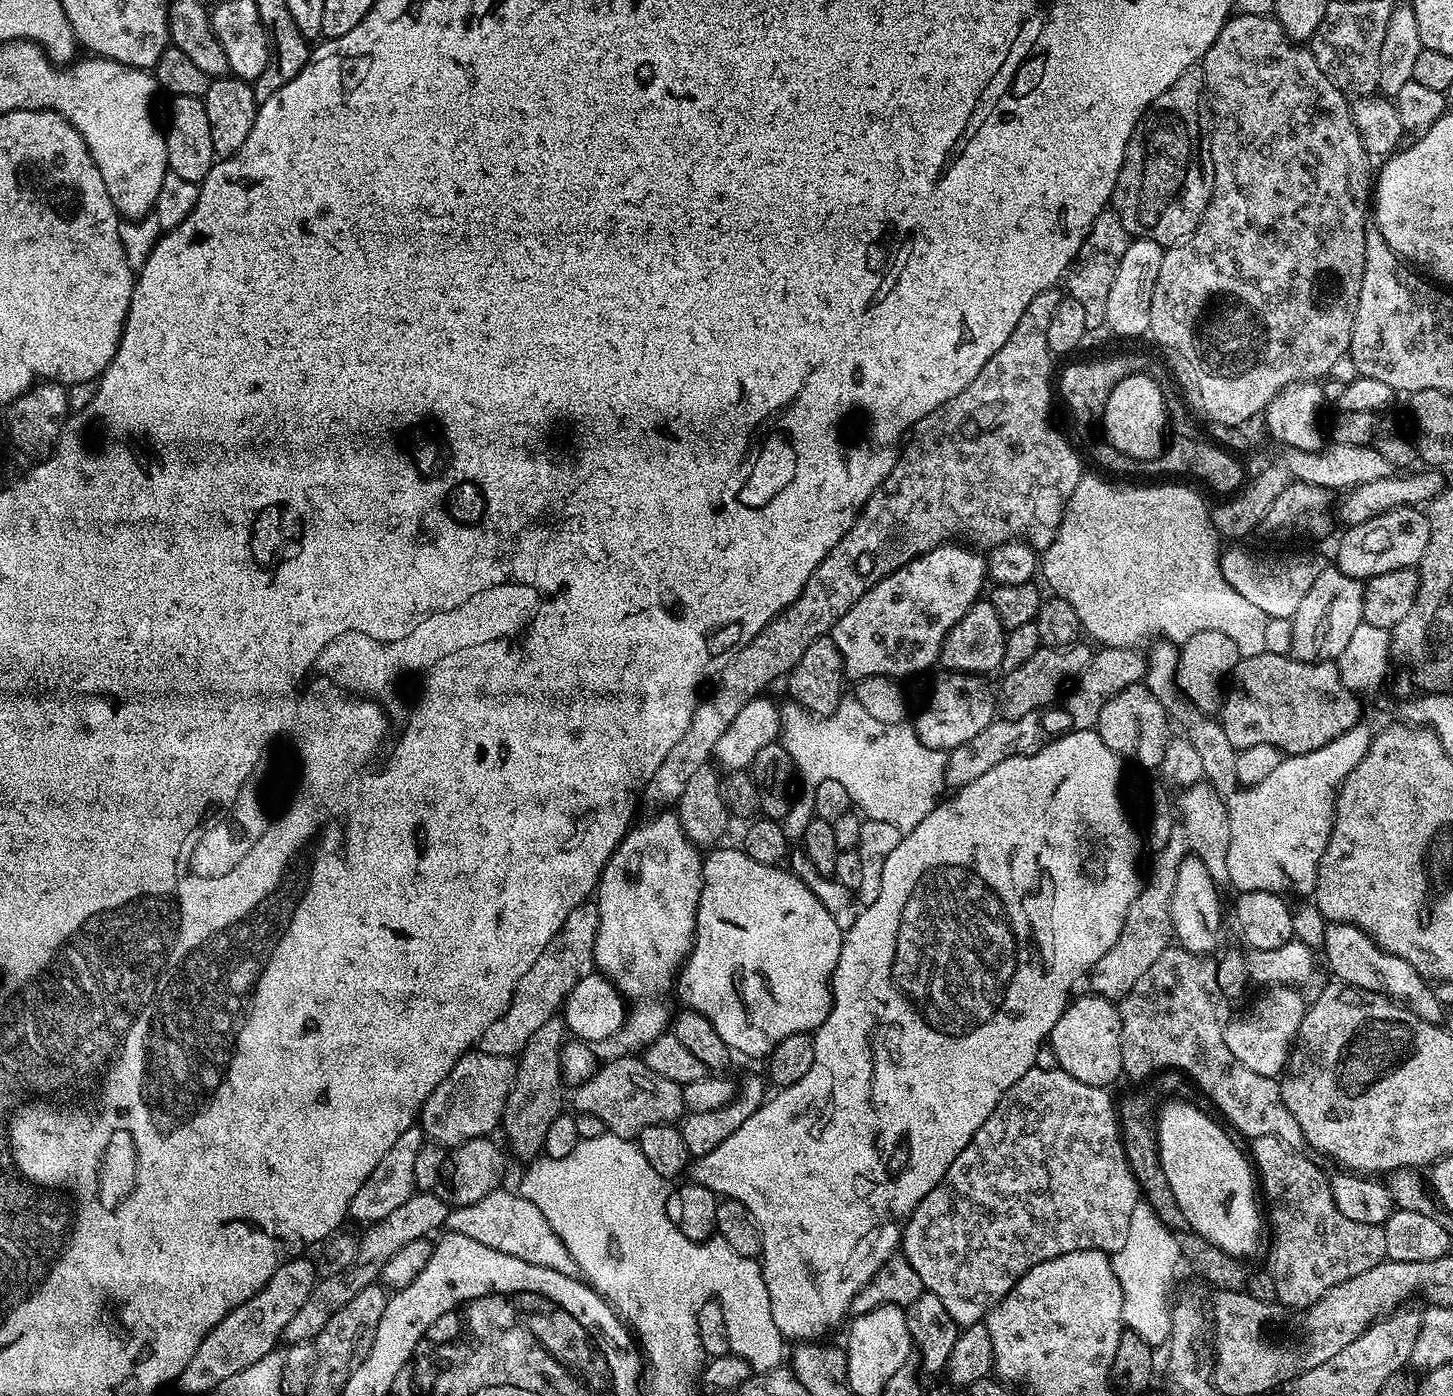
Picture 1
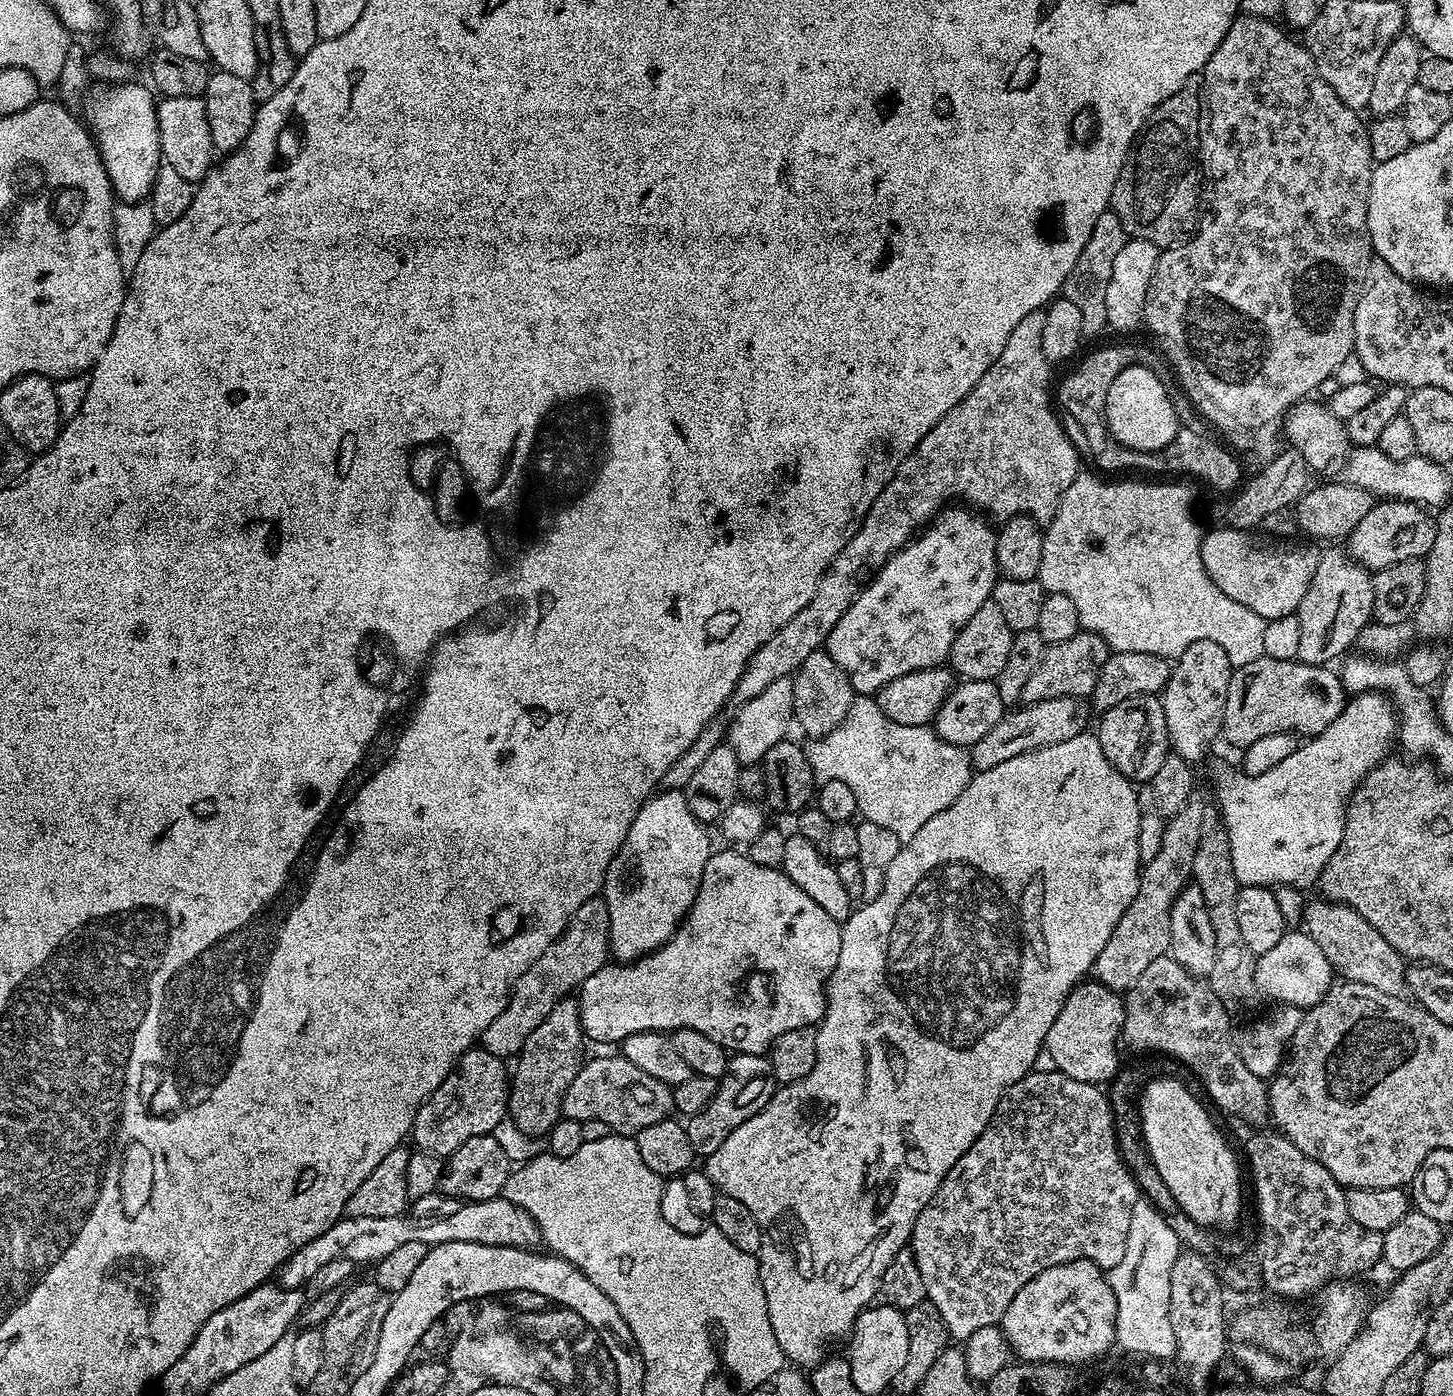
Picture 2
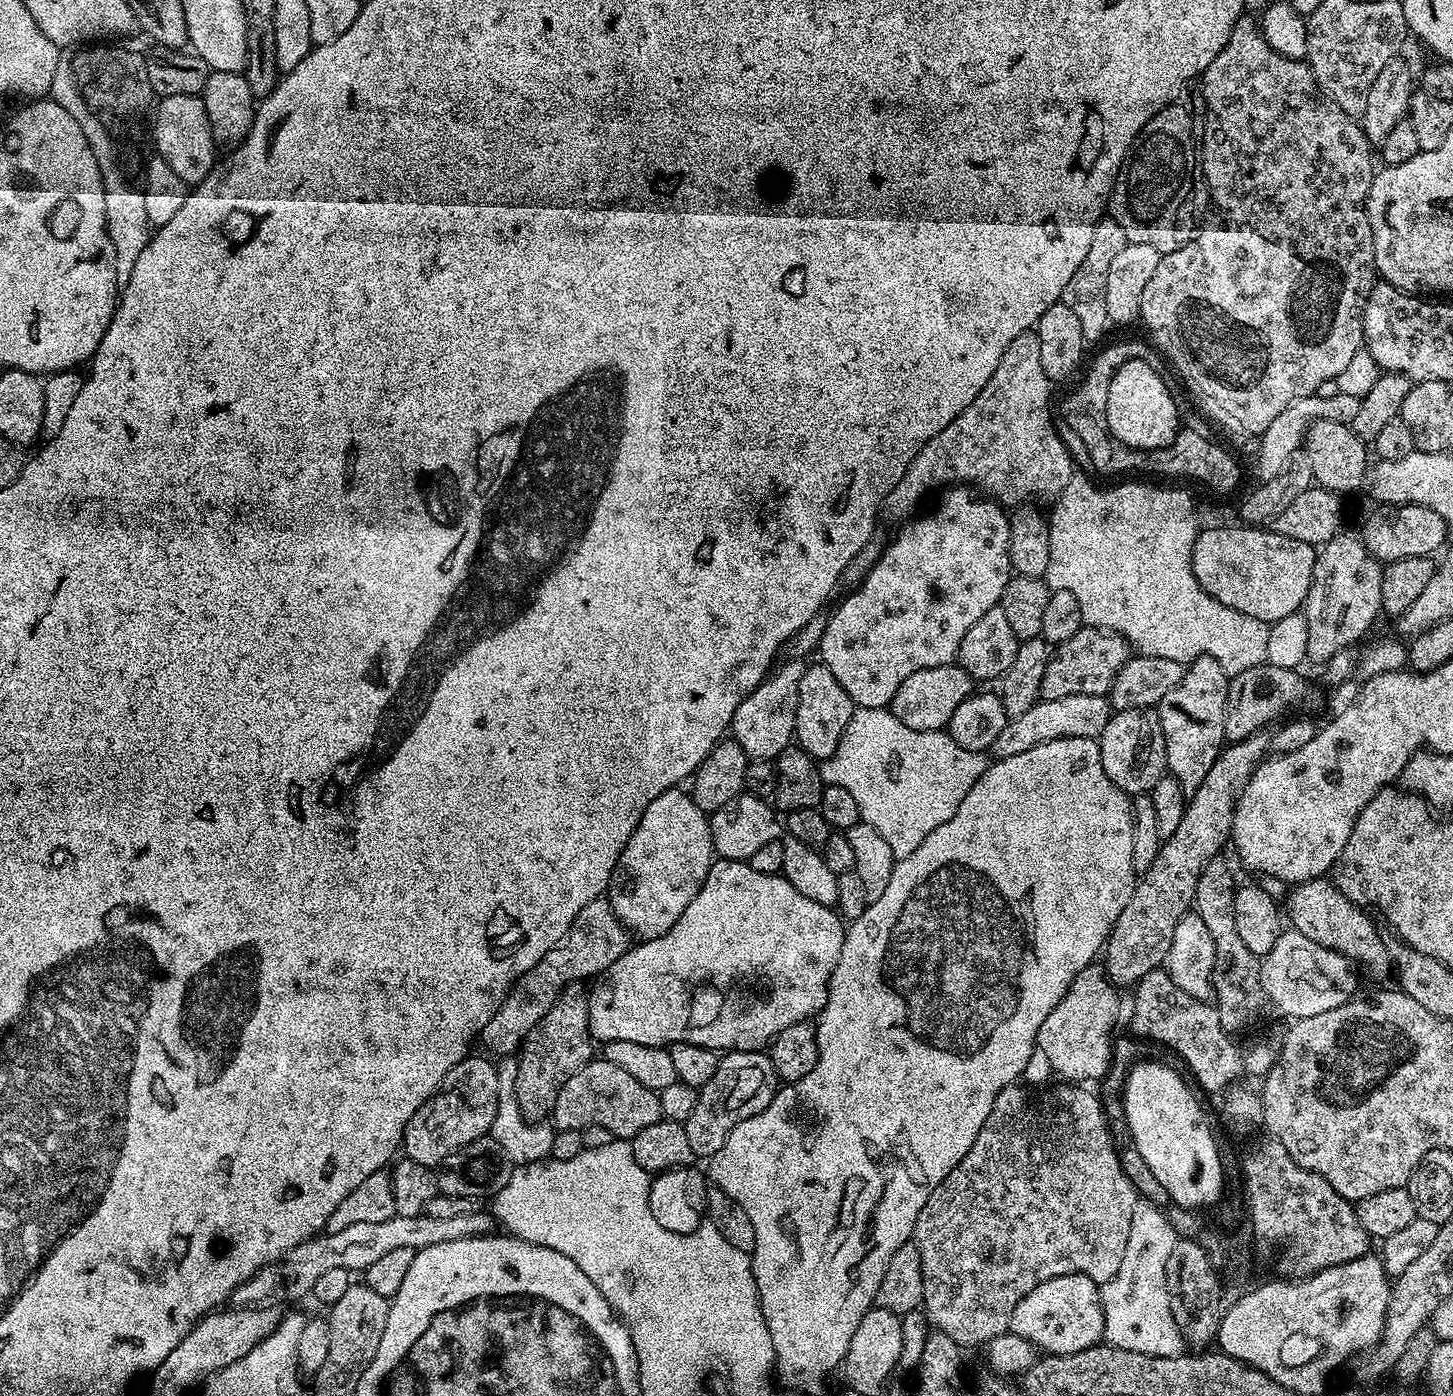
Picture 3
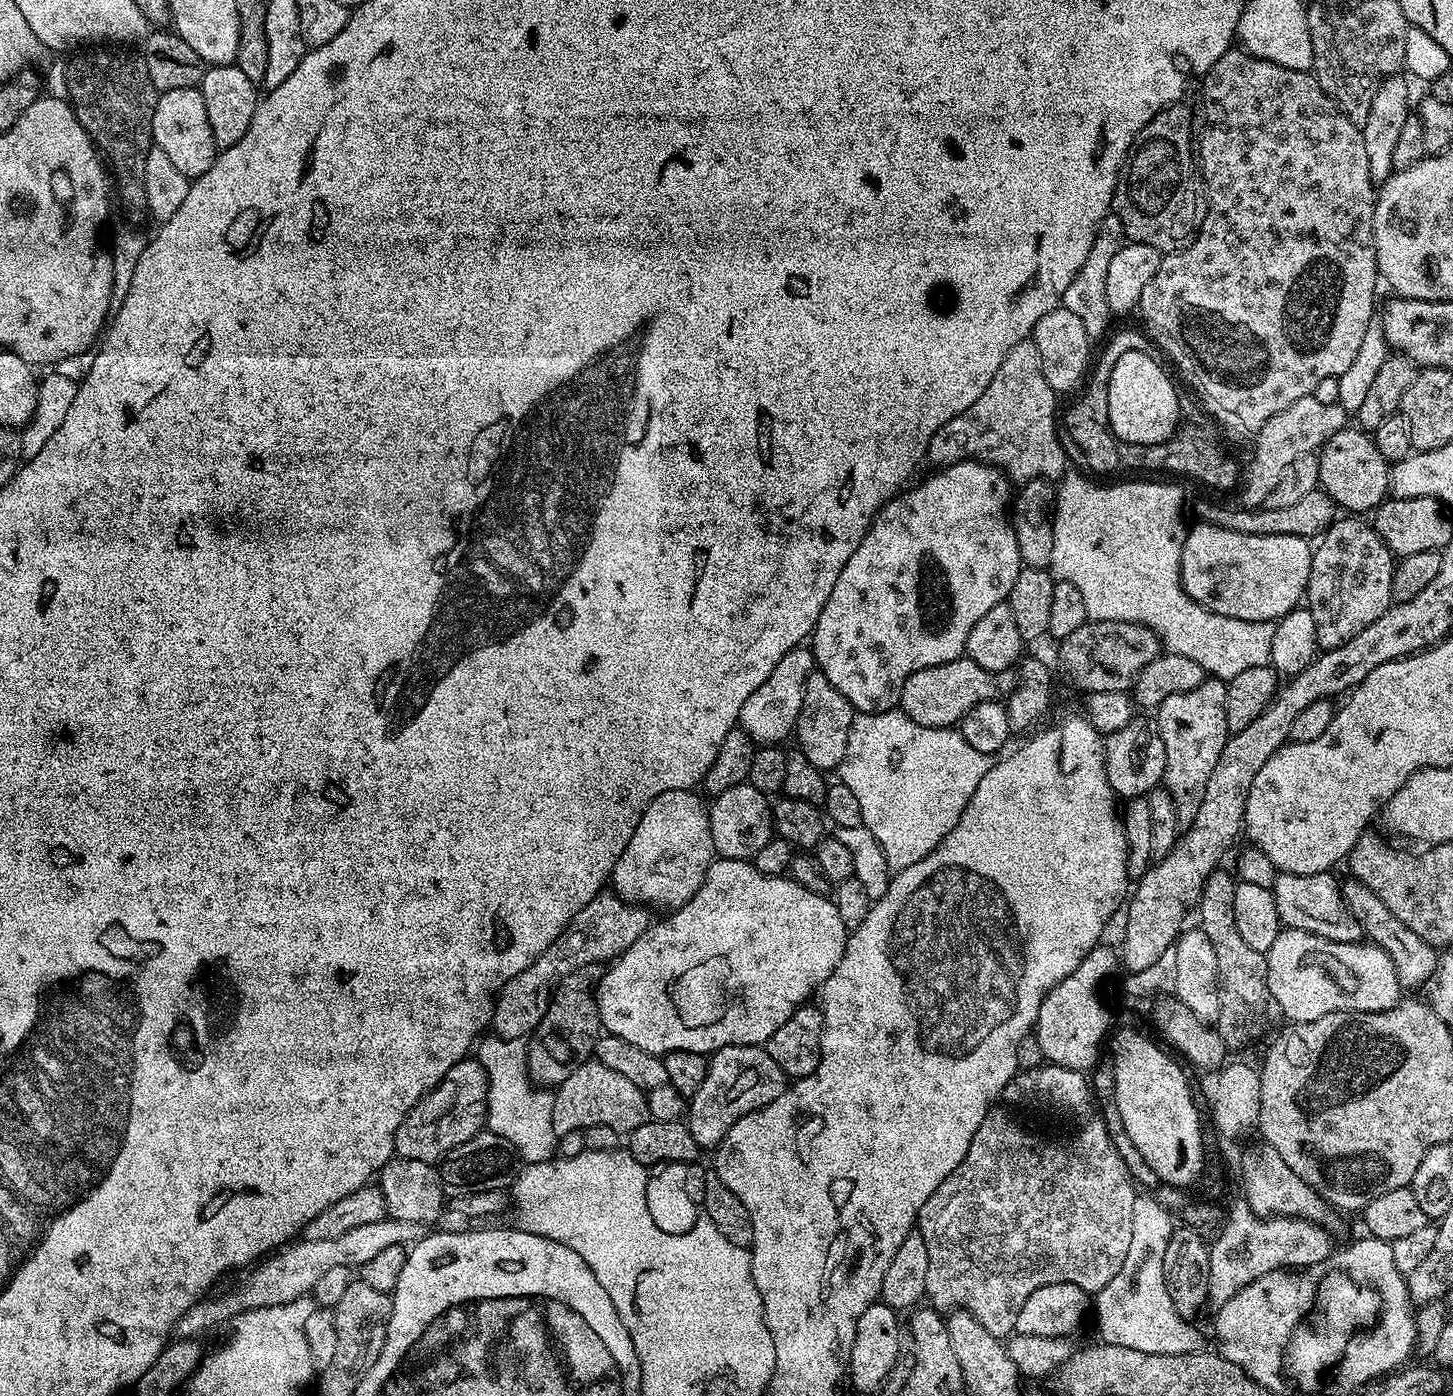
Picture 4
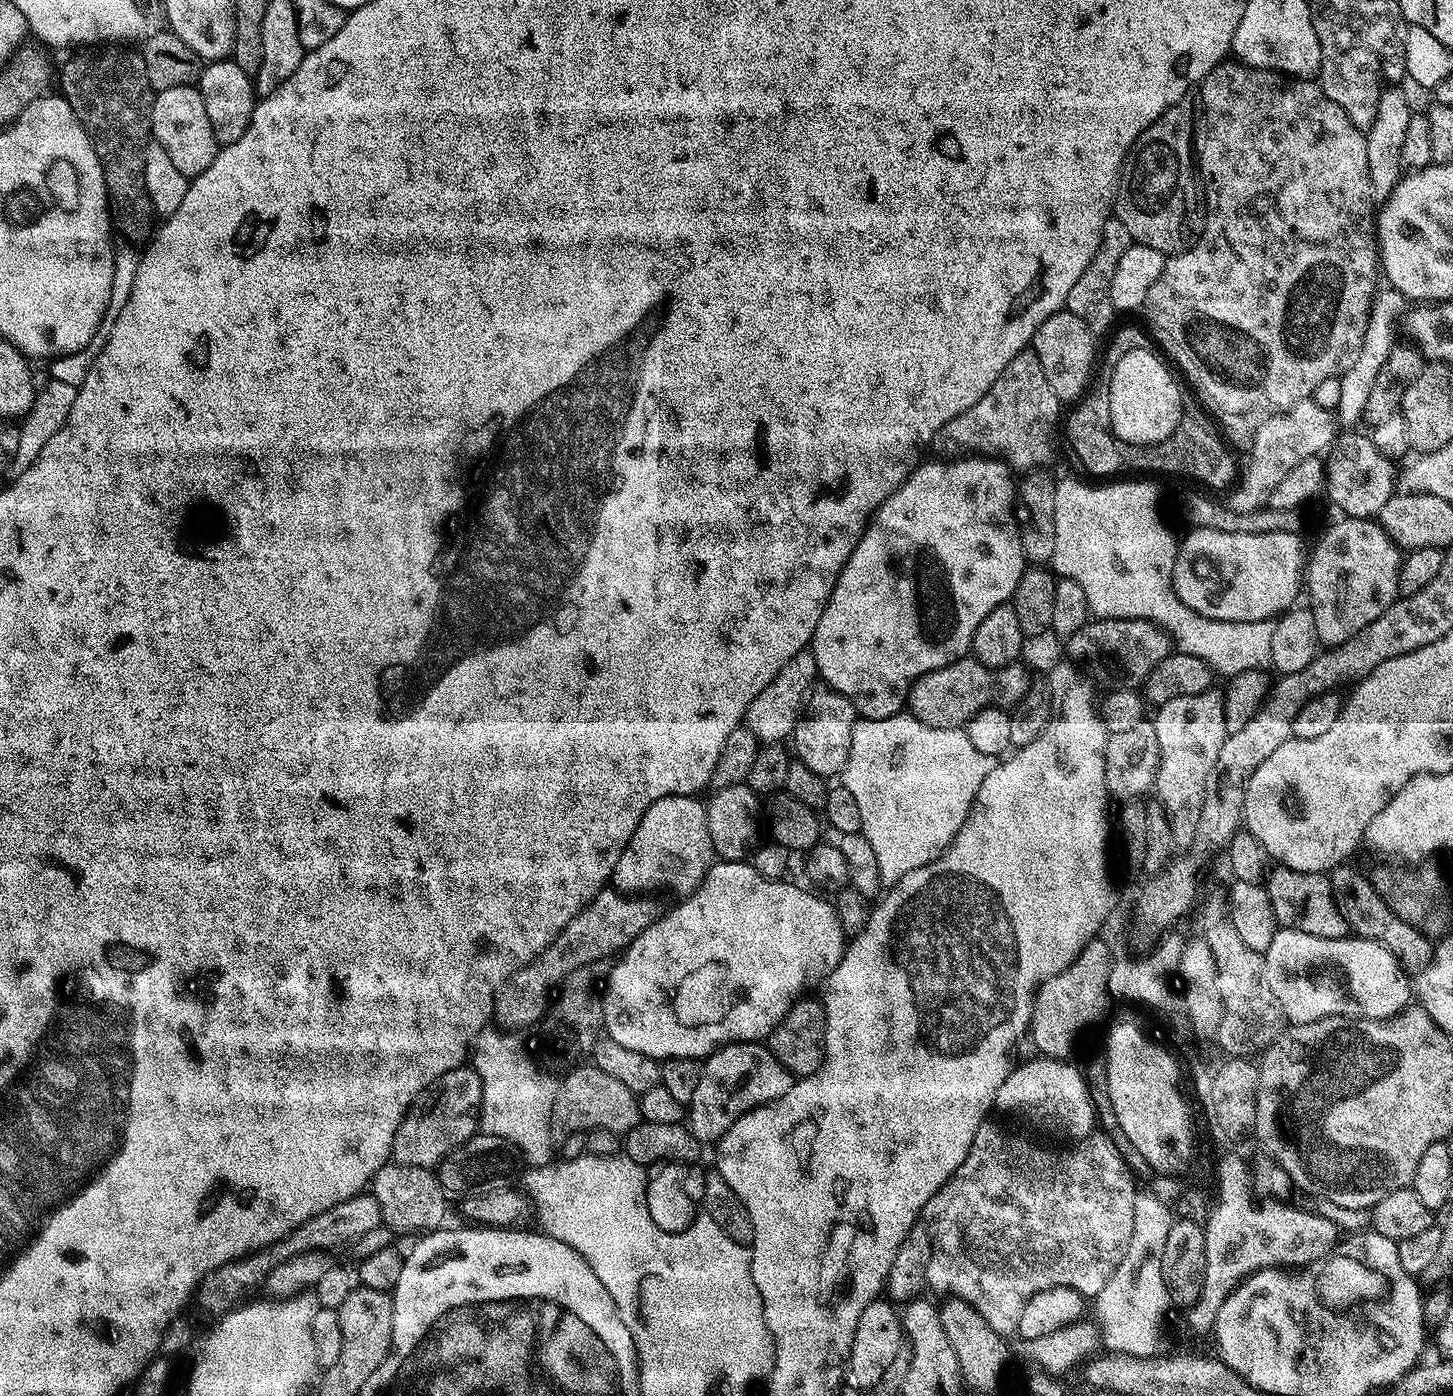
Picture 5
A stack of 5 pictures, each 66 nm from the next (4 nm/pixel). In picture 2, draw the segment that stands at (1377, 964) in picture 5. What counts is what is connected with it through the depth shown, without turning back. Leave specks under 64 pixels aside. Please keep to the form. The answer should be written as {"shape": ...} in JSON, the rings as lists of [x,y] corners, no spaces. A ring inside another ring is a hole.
{"shape":[[[1303,930],[1285,931],[1282,942],[1274,950],[1266,950],[1256,957],[1254,978],[1260,987],[1261,997],[1268,996],[1277,1005],[1289,1004],[1301,1010],[1312,1008],[1322,1002],[1334,987],[1334,973],[1326,954],[1318,950],[1318,942],[1310,938]],[[1333,980],[1333,981],[1332,981]]]}

